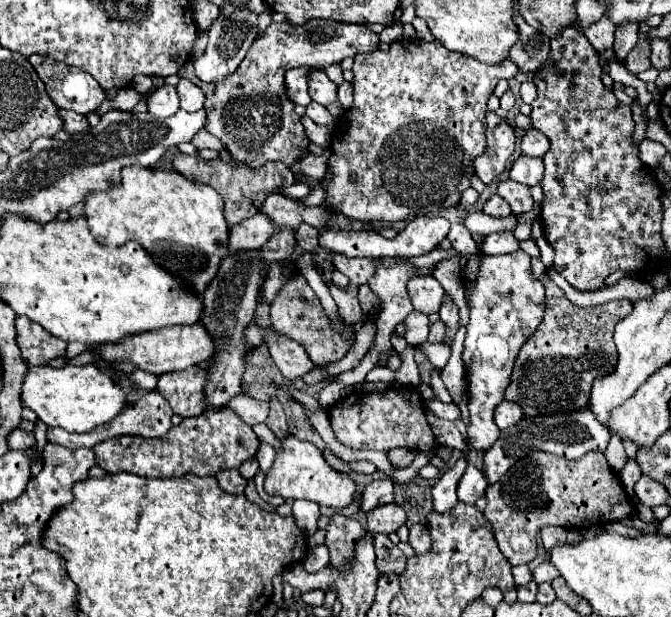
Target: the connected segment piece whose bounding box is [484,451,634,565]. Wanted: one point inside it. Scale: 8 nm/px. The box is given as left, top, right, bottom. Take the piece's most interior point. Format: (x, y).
(541, 489)

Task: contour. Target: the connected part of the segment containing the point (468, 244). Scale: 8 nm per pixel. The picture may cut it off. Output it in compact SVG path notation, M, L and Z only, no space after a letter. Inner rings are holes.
M452 225L450 227L450 233L448 233L448 241L452 243L452 247L456 251L460 251L464 257L470 257L474 253L478 253L478 247L476 243L472 241L472 235L470 231L466 231L464 225Z

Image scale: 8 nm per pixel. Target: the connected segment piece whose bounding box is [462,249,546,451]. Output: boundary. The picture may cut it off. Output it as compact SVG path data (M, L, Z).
M522 249L510 255L484 255L476 283L470 289L470 321L462 361L468 365L468 443L476 451L486 451L500 431L494 423L494 407L504 399L510 383L514 359L520 347L534 335L544 313L544 285L532 275L530 255Z

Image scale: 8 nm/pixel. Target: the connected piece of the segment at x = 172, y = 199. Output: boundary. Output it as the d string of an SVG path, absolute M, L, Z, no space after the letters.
M126 167L122 171L120 187L110 187L110 191L96 191L84 199L84 217L88 221L90 233L108 245L124 245L126 241L136 241L152 259L178 275L184 283L190 283L202 295L202 291L214 279L220 261L228 253L228 225L224 221L224 201L208 185L198 185L176 171L168 169L144 169L144 167Z

